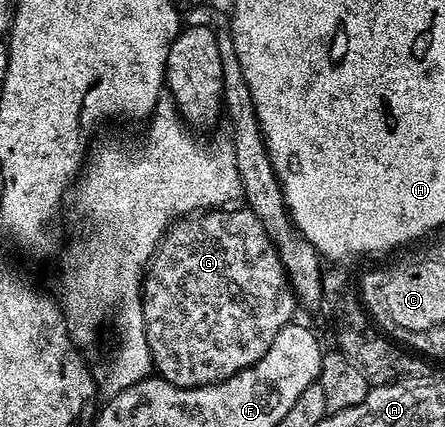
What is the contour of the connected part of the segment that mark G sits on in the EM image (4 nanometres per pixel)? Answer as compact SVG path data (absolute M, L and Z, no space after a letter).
M213 208L195 214L189 214L169 225L168 231L152 251L152 258L147 262L142 283L142 301L144 303L144 340L150 348L152 365L155 373L177 386L183 388L207 388L215 382L227 382L230 376L239 374L241 370L255 366L258 360L269 357L274 336L280 334L282 327L293 321L292 313L298 307L298 299L293 293L285 274L285 268L280 262L279 252L273 238L267 235L258 216L249 208L232 210L233 208Z

